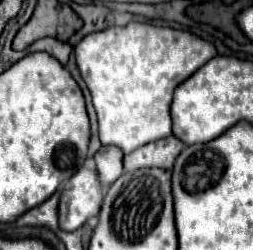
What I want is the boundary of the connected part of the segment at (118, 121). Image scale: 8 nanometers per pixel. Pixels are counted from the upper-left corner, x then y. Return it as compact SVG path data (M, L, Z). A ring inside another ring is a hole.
M129 22L127 26L111 26L101 32L87 34L77 46L77 66L83 80L87 82L93 98L93 106L99 118L99 138L103 144L119 146L125 154L165 138L173 132L171 128L171 100L173 90L185 82L193 72L197 72L205 62L209 62L217 50L211 42L193 36L185 30L175 30L167 26L153 26L147 22Z

